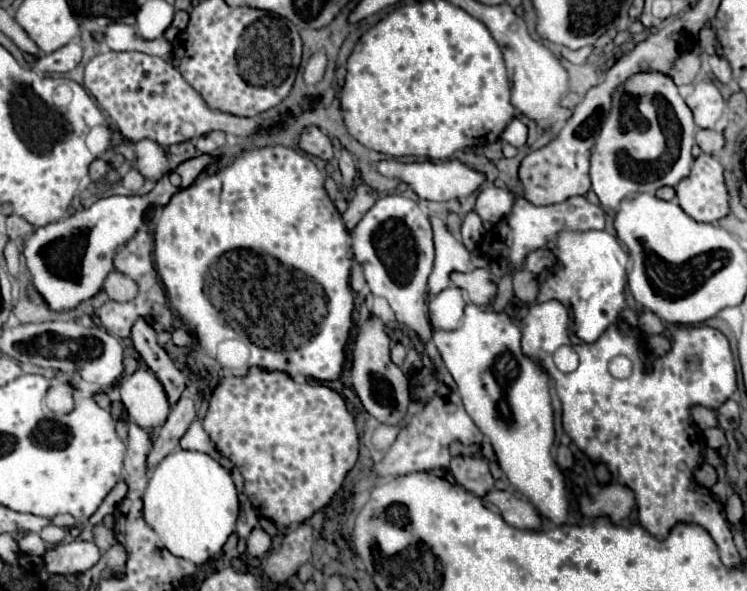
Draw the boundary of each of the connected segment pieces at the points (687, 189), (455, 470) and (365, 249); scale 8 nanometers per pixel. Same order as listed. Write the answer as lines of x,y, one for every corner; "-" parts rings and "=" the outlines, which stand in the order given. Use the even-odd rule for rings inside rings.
698,155
694,159
690,177
680,181
676,187
676,199
678,205
694,219
700,223
718,223
720,219
730,215
730,203
728,203
728,189
724,183
724,167
718,159
714,159
712,155
=
482,455
452,457
450,471
456,477
456,481
474,495
486,497
494,489
494,479
490,475
488,461
=
404,195
380,197
360,219
350,237
354,259
362,265
370,291
384,297
396,313
396,319
416,331
420,341
430,341
432,327
426,313
426,283
434,263
434,245
430,217
424,209

